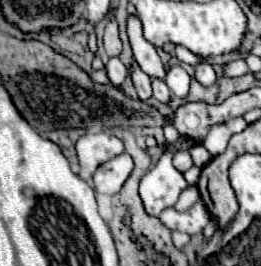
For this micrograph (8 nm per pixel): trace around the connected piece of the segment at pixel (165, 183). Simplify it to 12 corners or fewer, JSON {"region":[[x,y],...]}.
{"region":[[175,144],[141,178],[139,196],[149,216],[175,206],[189,186],[171,164]]}

